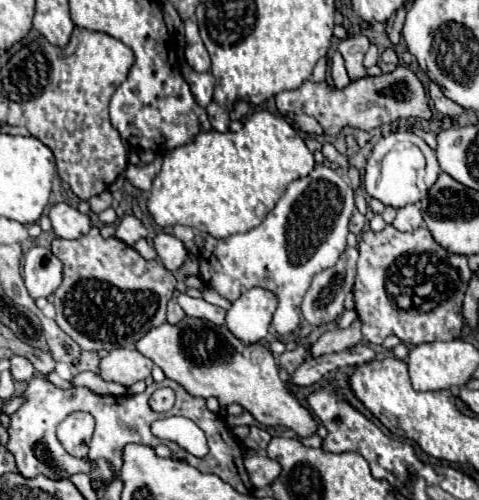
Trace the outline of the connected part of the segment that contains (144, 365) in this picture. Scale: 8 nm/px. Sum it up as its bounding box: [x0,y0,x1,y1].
[99,348,153,386]

